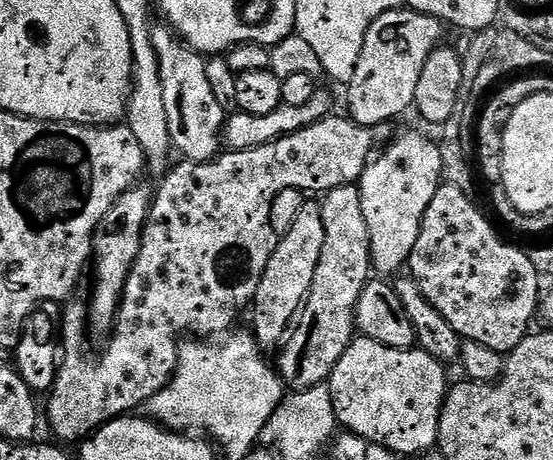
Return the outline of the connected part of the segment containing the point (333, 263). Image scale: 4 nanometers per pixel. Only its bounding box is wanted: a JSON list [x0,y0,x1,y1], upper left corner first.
[276,183,372,391]

